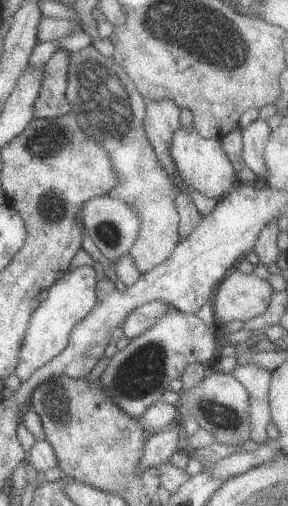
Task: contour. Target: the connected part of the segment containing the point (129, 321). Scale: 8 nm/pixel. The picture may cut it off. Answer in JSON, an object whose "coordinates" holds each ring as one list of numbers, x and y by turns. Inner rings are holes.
{"coordinates":[[157,301,139,305,128,315,125,315,126,319,121,323,118,332,123,333,131,340,147,330,159,316,163,316,168,310,167,304]]}

